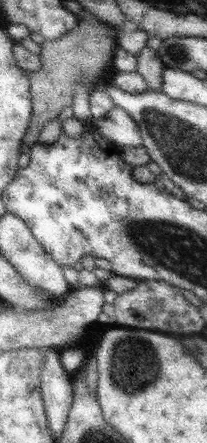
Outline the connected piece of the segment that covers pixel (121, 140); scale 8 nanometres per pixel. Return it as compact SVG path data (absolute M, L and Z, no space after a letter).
M114 106L106 117L92 120L98 132L120 148L143 145L138 124L122 108Z

